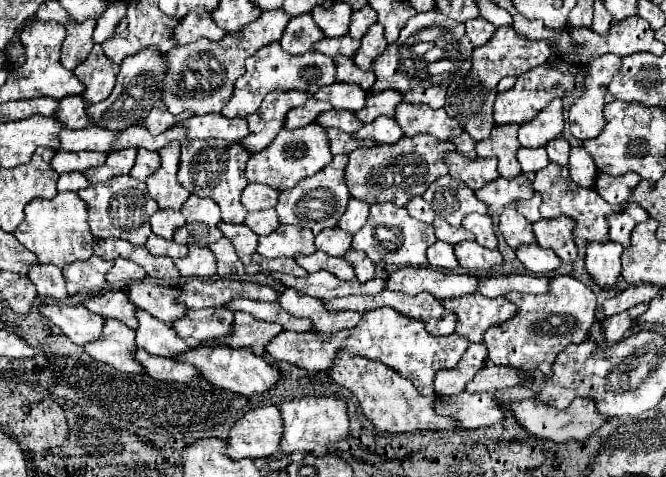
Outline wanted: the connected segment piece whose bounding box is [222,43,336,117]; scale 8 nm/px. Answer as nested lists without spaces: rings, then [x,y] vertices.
[[[278,43],[262,47],[258,53],[246,59],[246,73],[234,83],[234,93],[228,105],[222,109],[224,117],[246,117],[258,111],[262,99],[270,91],[306,91],[316,93],[320,87],[336,81],[336,65],[332,57],[326,57],[318,51],[310,51],[298,57],[290,57],[290,53],[282,53]]]

